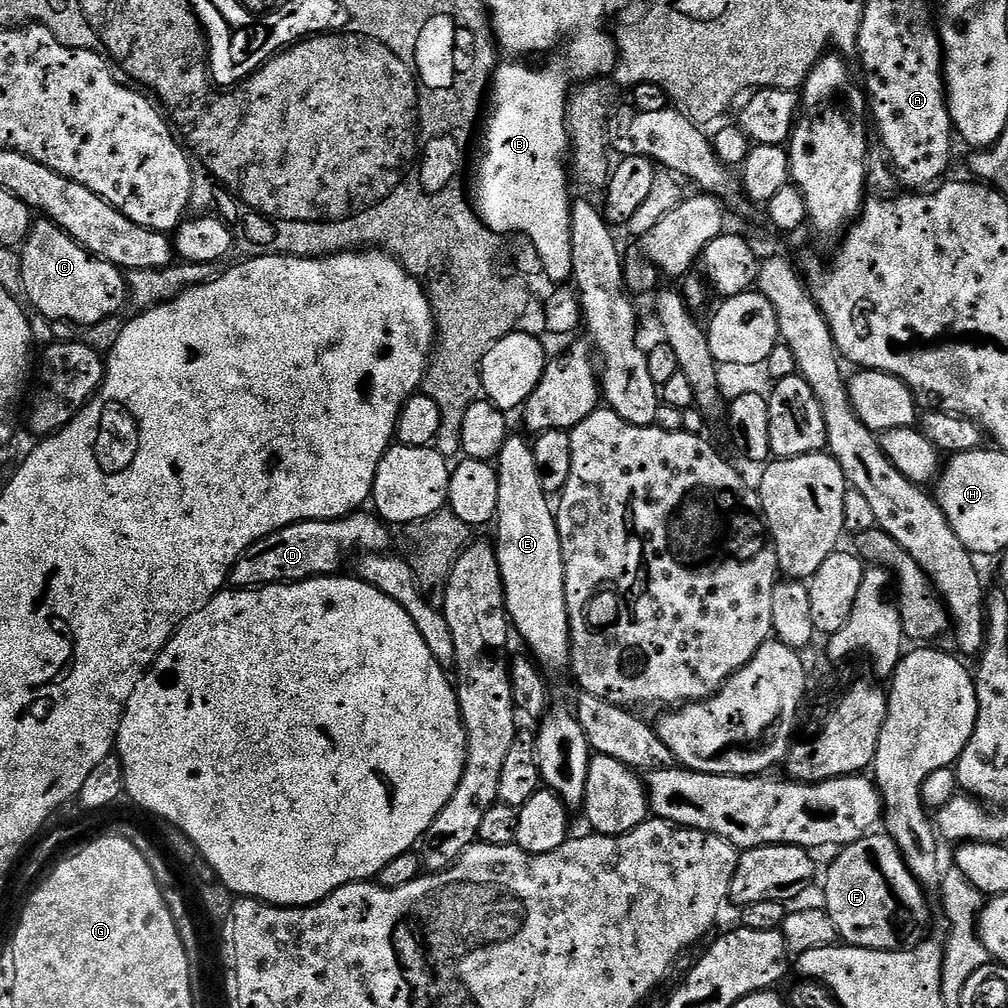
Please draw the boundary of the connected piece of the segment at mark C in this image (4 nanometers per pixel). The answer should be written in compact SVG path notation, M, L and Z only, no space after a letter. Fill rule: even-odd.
M40 218L33 223L32 232L28 236L27 240L24 241L22 245L22 251L19 253L21 258L21 268L22 268L22 282L23 282L23 295L28 296L27 303L37 308L42 315L45 316L48 322L53 322L55 320L67 320L69 325L76 326L93 326L95 324L100 324L104 319L108 318L110 315L119 313L121 309L125 307L126 301L128 299L128 281L126 279L125 273L121 269L117 268L115 264L106 262L105 260L99 260L96 256L91 256L85 248L82 247L78 242L74 242L74 238L70 238L66 233L61 230L54 221L47 218Z

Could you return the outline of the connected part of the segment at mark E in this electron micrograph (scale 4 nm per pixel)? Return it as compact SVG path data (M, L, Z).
M516 434L509 435L494 461L498 474L498 510L494 521L496 540L494 547L500 573L504 579L504 606L508 609L511 627L528 643L527 651L549 673L560 672L569 667L572 659L572 639L570 638L570 618L566 606L566 578L564 577L564 559L562 542L556 525L553 505L548 505L549 493L542 490L542 481L538 479L538 462L534 462L534 450L531 443Z

